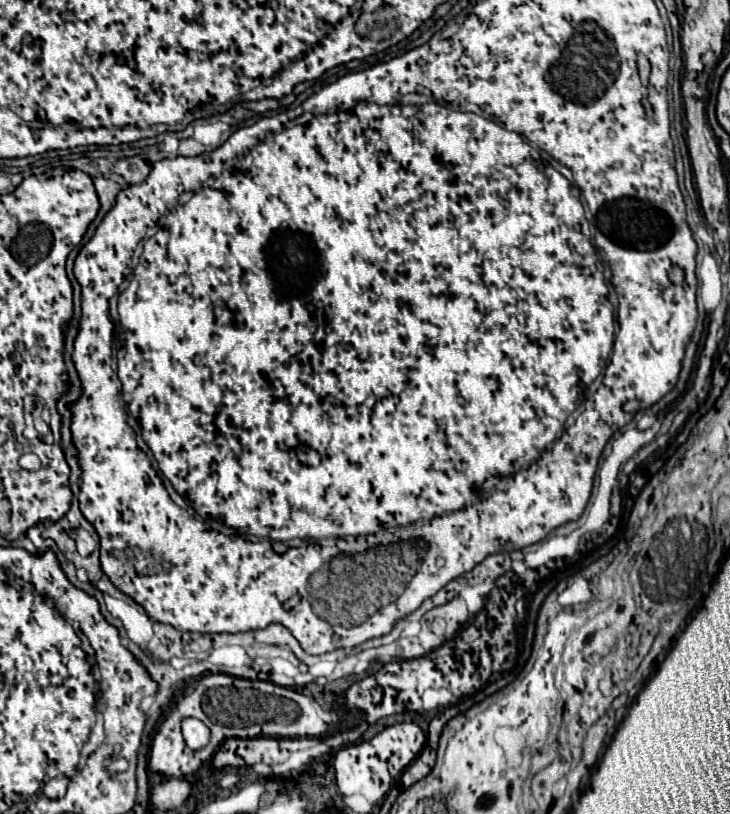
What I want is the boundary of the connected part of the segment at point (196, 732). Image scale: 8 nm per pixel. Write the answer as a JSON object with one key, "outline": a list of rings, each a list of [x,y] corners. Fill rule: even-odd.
{"outline":[[[186,717],[182,721],[182,735],[190,749],[202,749],[210,739],[210,729],[202,721]]]}

